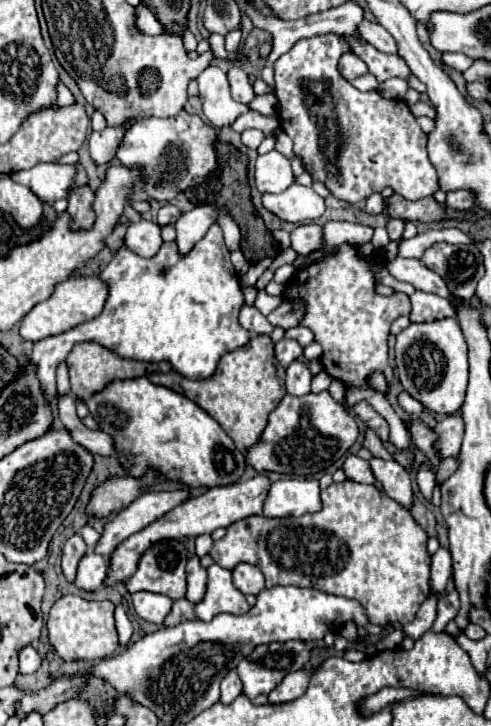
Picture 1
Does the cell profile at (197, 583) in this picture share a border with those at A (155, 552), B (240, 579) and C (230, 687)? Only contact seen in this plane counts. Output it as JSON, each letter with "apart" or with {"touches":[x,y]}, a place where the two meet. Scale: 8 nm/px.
{"A":{"touches":[185,578]},"B":"apart","C":"apart"}

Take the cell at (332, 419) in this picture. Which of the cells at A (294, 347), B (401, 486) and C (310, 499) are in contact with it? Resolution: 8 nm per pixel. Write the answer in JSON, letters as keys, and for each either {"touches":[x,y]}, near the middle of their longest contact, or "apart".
{"A":"apart","B":"apart","C":{"touches":[303,476]}}

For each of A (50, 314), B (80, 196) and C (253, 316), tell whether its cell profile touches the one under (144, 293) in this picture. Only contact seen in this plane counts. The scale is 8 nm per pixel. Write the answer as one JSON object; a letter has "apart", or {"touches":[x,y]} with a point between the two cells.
{"A":{"touches":[83,321]},"B":"apart","C":{"touches":[240,322]}}

